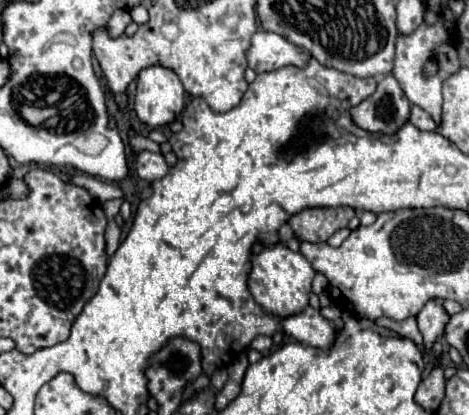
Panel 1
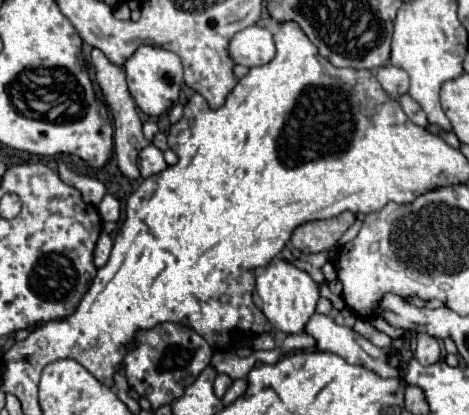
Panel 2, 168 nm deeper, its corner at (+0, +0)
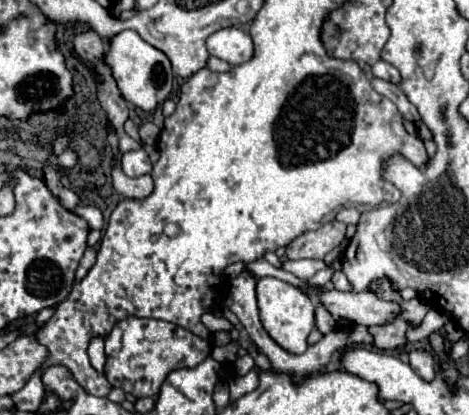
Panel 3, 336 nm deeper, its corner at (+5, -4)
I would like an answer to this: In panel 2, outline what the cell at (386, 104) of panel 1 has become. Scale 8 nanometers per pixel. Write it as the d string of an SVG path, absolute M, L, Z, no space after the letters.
M391 64L383 66L377 70L377 80L379 84L383 86L383 90L387 92L389 98L397 100L399 96L407 94L407 88L409 88L409 76L407 72L403 72L401 68L395 68Z

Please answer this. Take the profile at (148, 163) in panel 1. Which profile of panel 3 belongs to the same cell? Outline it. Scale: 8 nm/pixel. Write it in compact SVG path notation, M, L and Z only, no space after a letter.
M138 148L138 150L122 154L122 170L126 176L136 178L142 174L148 174L152 170L152 162L150 162L148 154L142 148Z

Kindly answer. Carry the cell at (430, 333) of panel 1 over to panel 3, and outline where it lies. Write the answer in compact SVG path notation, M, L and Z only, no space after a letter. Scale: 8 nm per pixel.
M412 350L412 352L410 352L410 366L412 366L414 372L416 372L422 380L426 380L426 382L434 380L434 376L436 376L436 370L434 370L434 358L432 358L430 352Z

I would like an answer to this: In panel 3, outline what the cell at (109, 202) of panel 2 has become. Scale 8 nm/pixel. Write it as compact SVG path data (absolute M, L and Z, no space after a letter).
M78 204L72 212L76 216L80 216L80 218L84 218L88 222L90 230L102 230L104 220L102 220L102 212L96 206L92 206L92 204Z

